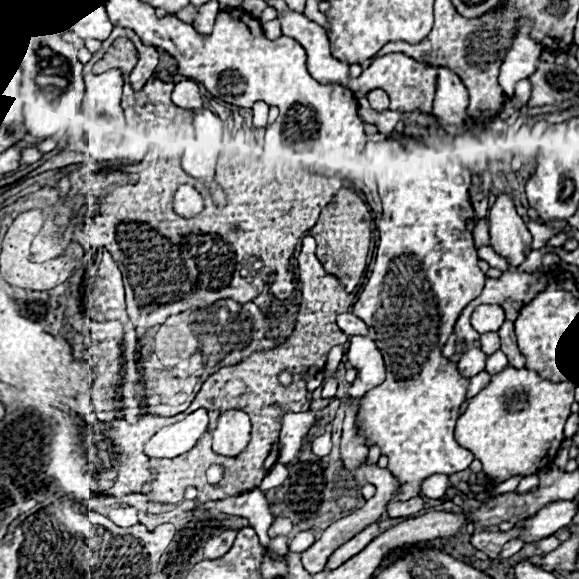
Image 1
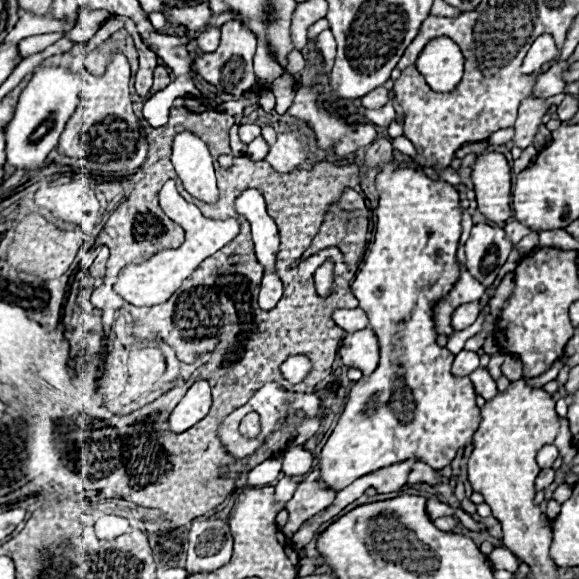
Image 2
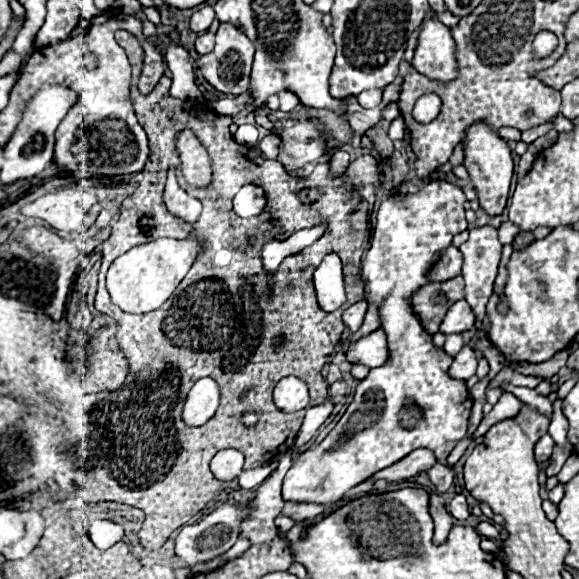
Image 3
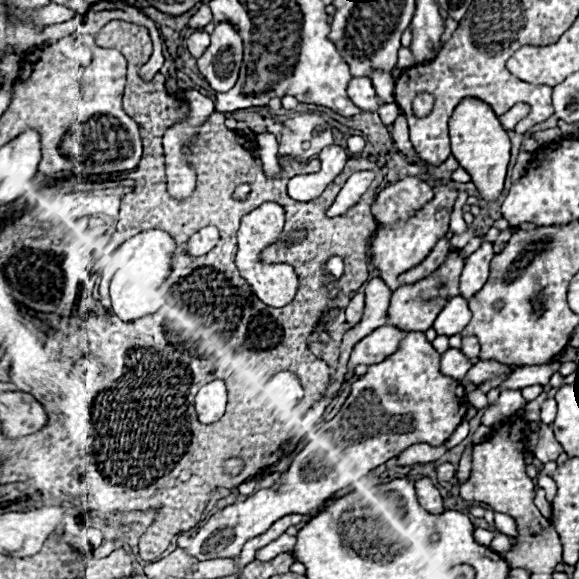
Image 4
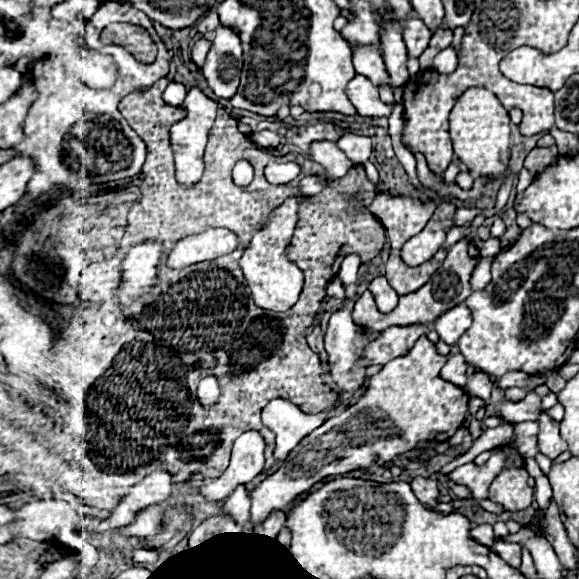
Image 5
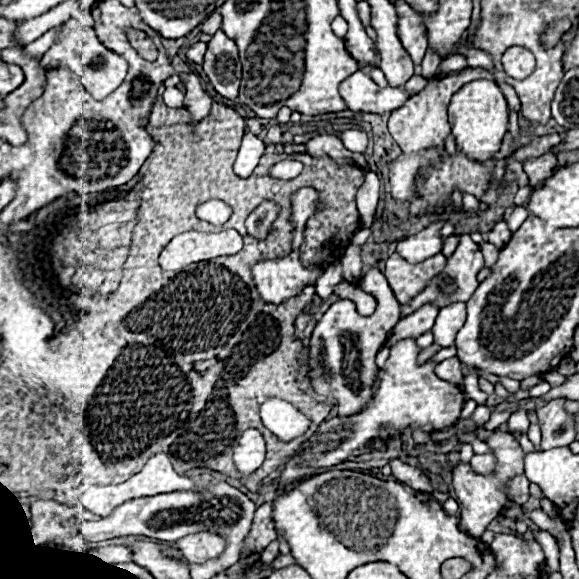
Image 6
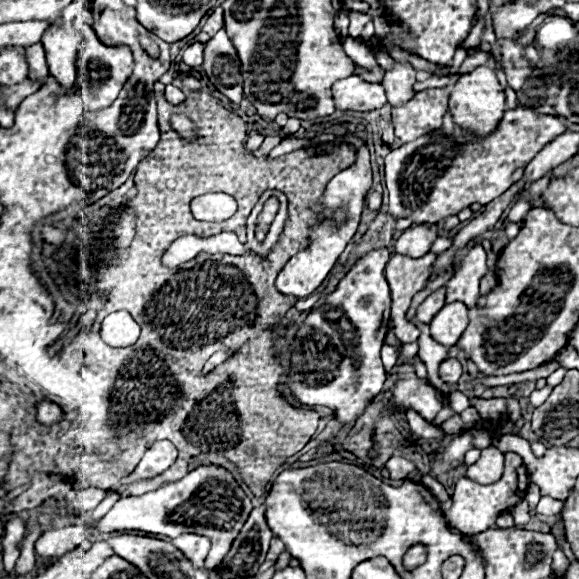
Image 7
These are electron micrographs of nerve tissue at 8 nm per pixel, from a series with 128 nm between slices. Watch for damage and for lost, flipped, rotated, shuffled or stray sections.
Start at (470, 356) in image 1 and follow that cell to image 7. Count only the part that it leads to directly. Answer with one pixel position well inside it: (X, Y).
(450, 371)

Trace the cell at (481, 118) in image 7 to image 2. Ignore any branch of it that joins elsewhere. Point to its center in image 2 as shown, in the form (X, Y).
(492, 176)

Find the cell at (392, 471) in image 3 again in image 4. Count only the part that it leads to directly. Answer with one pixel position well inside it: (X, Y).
(419, 454)

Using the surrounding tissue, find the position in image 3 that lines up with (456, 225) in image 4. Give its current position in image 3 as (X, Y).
(460, 229)

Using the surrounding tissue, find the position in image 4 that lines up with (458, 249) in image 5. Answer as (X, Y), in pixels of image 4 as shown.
(454, 245)

